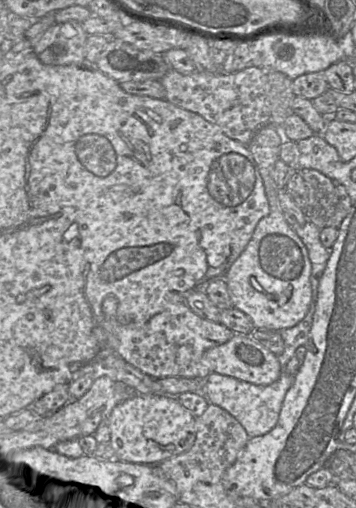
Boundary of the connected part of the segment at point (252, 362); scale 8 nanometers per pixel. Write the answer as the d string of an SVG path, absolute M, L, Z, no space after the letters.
M235 334L229 341L207 350L202 363L211 371L231 376L255 385L270 385L281 375L278 356L251 338L250 335Z

